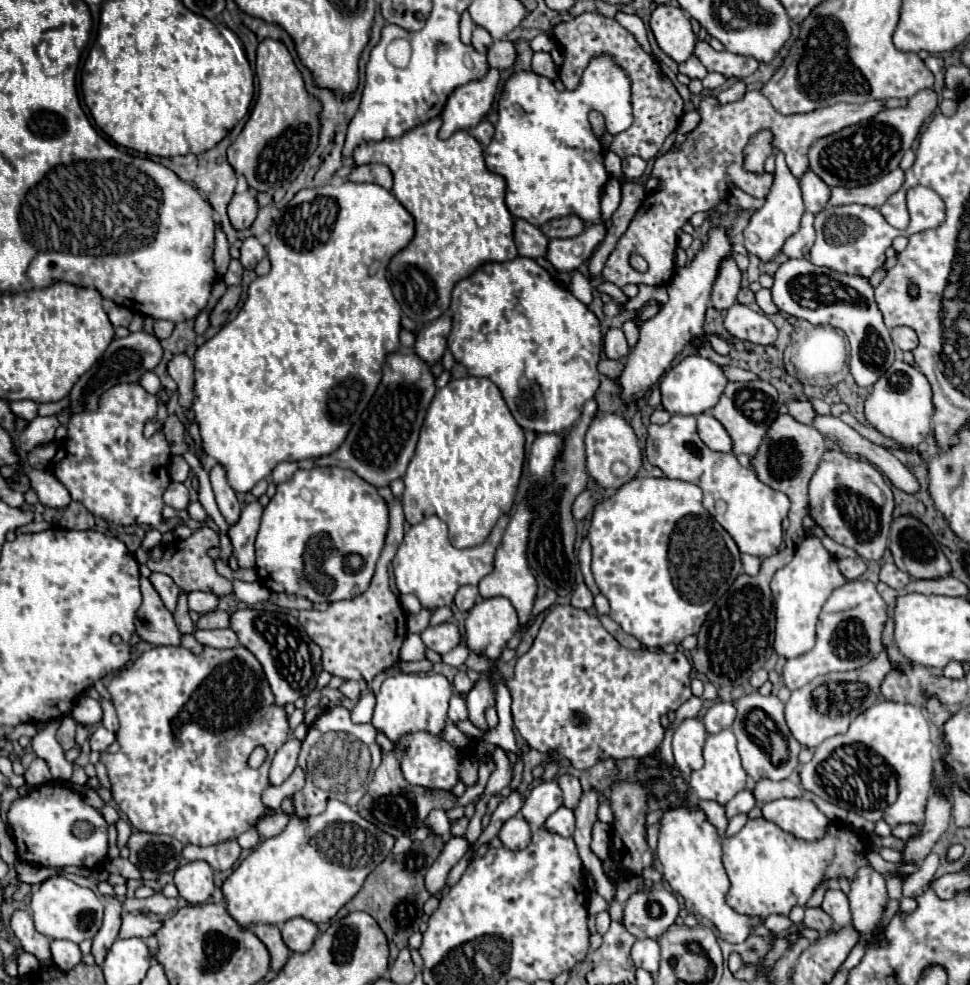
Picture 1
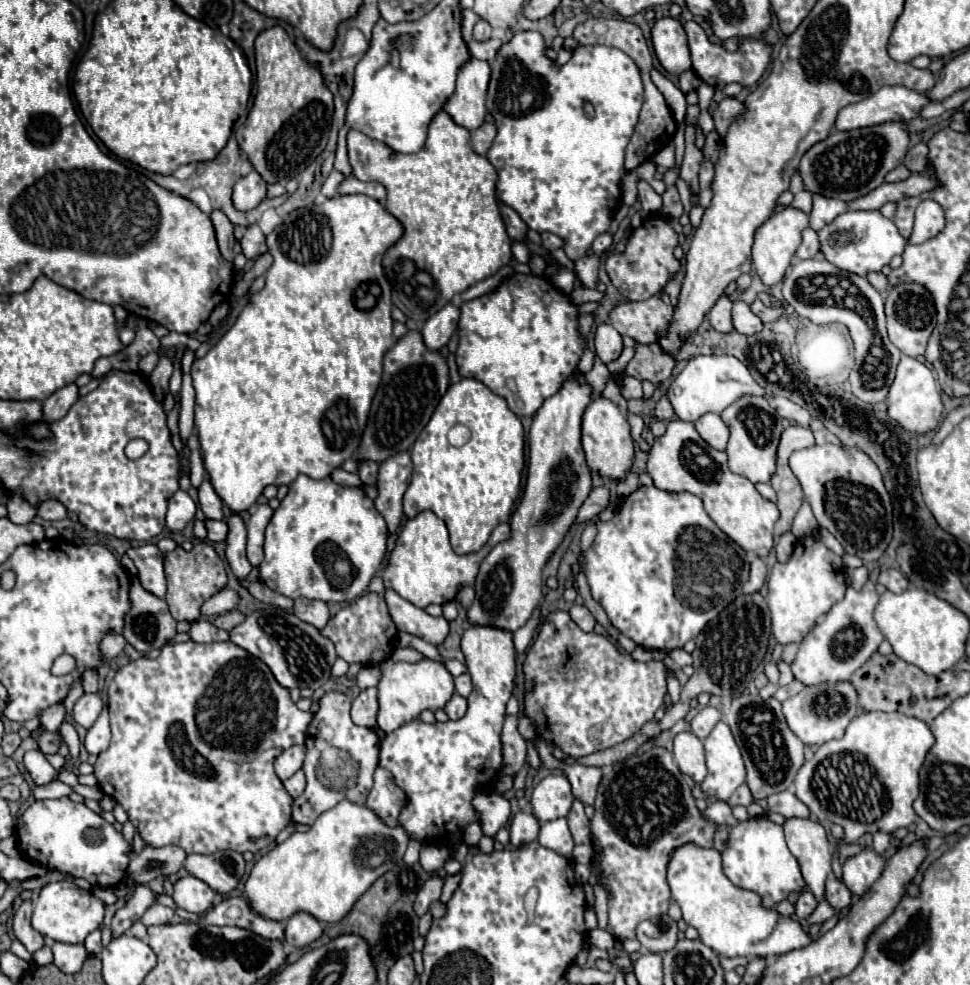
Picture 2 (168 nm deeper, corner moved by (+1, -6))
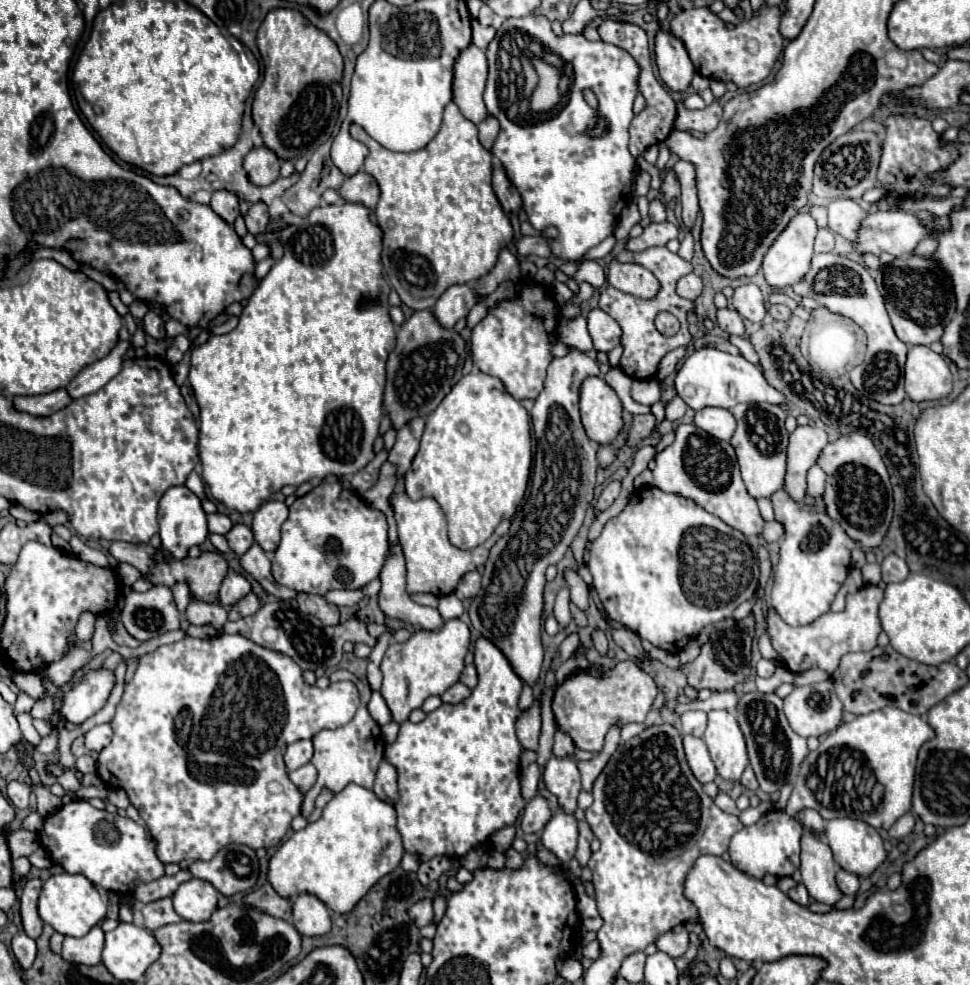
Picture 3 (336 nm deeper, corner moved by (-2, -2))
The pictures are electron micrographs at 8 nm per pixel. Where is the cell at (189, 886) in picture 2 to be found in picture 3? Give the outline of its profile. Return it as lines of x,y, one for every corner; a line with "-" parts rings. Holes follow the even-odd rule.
192,878
188,882
182,882
178,890
174,892
174,910
190,922
202,922
212,916
216,910
216,888
206,882

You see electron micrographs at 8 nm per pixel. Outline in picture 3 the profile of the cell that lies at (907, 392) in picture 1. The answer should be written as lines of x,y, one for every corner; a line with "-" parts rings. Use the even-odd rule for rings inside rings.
910,346
904,382
906,396
912,402
940,400
952,392
952,374
946,358
926,346

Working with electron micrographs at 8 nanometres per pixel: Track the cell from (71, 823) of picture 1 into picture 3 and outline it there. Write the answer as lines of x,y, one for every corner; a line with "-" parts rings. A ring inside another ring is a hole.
72,800
46,816
38,840
50,860
66,868
68,874
82,874
92,884
116,894
128,894
138,884
164,874
164,864
154,852
154,840
146,836
142,824
106,810
96,810
86,800

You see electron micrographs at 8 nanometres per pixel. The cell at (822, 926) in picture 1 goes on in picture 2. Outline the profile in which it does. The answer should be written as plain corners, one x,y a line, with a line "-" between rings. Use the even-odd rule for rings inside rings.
807,890
807,892
803,892
803,894
799,896
799,900
795,902
795,914
801,916
801,918
811,916
811,912
815,910
815,906
817,906
817,900
815,900
815,896

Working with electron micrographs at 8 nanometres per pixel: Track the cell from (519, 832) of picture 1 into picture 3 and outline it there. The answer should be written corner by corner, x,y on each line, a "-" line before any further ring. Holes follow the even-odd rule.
534,796
524,812
522,812
522,820
520,820
520,828
524,834
532,834
532,832
542,832
542,828
546,826
546,822
550,820
552,810
548,808
548,802
542,796

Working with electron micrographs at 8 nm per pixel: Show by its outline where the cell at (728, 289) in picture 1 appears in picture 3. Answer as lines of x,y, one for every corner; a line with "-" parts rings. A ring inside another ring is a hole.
720,308
716,312
716,322
728,334
734,334
734,336
744,334
744,322
742,322
740,314
736,310
732,310
732,308

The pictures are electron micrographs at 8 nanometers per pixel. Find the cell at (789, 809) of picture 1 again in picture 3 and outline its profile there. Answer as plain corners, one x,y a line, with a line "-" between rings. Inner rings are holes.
804,832
800,838
800,848
802,884
816,902
834,906
834,902
842,898
842,892
838,892
838,886
834,882
836,860
830,852
830,846
810,832

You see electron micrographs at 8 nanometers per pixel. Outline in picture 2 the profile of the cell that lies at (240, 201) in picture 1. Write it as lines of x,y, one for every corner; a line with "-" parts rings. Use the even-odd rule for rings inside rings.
251,170
247,176
239,178
233,188
233,204
237,210
253,210
267,194
267,182
259,176
259,172

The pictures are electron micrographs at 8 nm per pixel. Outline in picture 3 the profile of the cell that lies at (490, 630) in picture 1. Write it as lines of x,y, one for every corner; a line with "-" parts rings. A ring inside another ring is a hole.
484,636
474,642
474,666
478,672
478,684
470,698
460,704
442,704
418,724
410,720
402,722
396,742
388,744
384,752
384,758
398,770
400,800
394,808
404,848
420,856
420,860
428,860
438,854
450,858
464,856
474,846
484,844
496,830
506,824
514,824
520,810
526,806
518,782
522,746
514,732
514,722
522,712
518,708
522,680
504,652

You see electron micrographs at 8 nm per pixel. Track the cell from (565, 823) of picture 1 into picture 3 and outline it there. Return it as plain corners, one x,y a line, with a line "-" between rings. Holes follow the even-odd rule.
556,812
550,822
542,830
542,846
552,852
562,864
570,862
576,852
576,840
578,840
578,824
572,814

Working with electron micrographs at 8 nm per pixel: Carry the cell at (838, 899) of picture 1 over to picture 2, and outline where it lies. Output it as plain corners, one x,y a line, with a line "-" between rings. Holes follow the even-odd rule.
833,874
827,878
827,892
825,892
825,900
835,908
835,910
843,910
851,906
851,892
849,888
837,880

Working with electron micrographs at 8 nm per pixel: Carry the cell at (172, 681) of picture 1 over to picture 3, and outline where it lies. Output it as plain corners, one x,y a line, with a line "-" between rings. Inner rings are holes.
218,634
208,640
200,638
184,638
180,642
160,646
150,654
144,654
138,662
138,668
134,672
134,678
126,684
122,700
116,706
116,714
110,722
114,730
112,742
100,752
98,756
98,776
108,788
122,788
126,790
130,804
140,812
140,818
146,822
154,842
156,842
156,854
160,862
180,862
180,860
210,860
228,844
246,844
252,850
258,848
272,848
276,846
286,830
290,828
290,820
300,814
302,806
302,792
290,782
284,766
284,752
286,746
296,740
310,740
318,730
322,728
338,728
350,722
356,714
360,700
358,690
352,682
336,682
330,684
328,690
320,690
318,686
306,686
302,680
302,670
292,662
286,660
286,656
278,656
278,652
270,652
268,648
262,648
244,636
230,636
230,634

